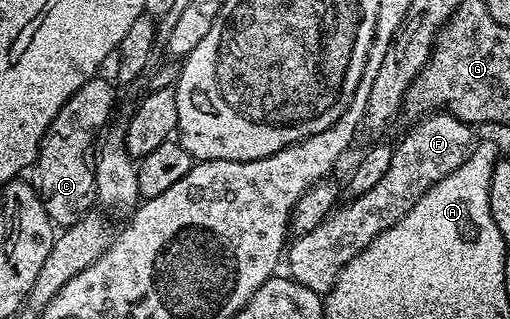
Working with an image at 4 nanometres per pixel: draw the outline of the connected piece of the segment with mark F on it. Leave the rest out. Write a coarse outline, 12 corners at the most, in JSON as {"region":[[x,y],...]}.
{"region":[[431,113],[396,143],[368,193],[335,206],[284,255],[318,294],[476,143]]}

